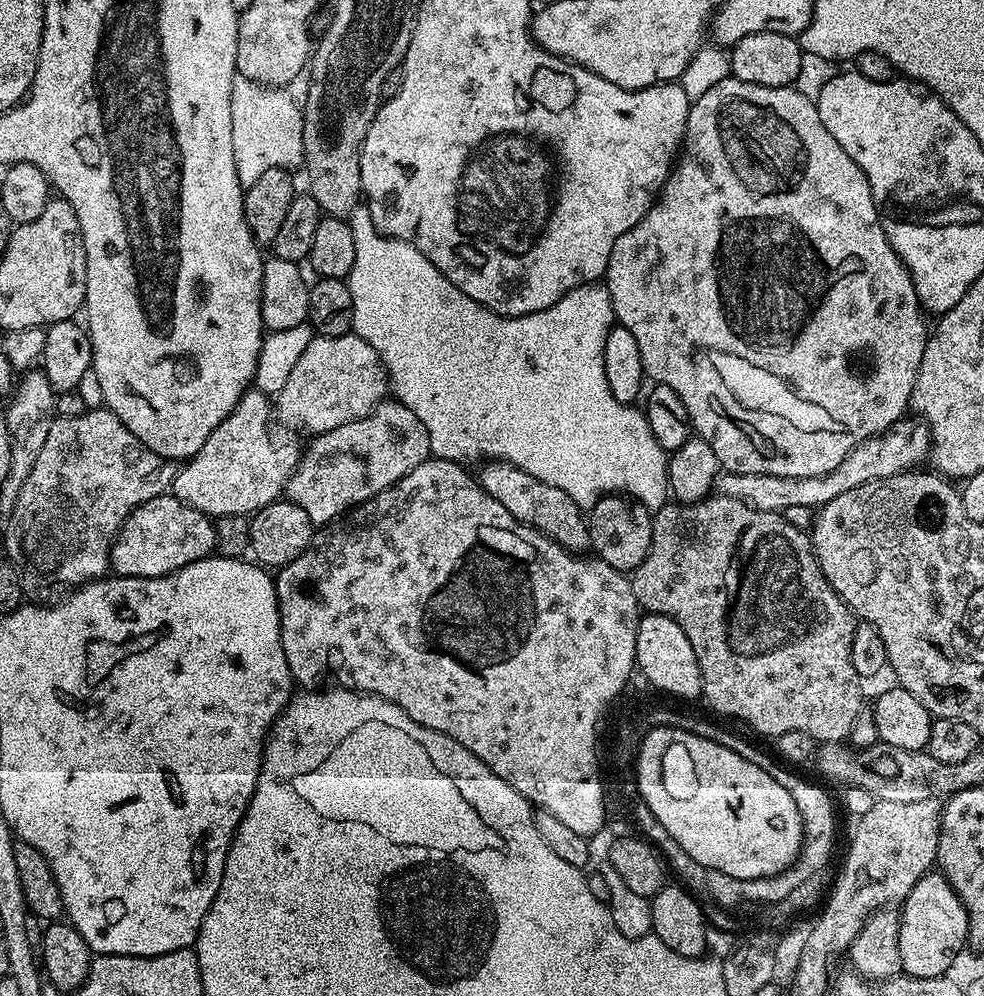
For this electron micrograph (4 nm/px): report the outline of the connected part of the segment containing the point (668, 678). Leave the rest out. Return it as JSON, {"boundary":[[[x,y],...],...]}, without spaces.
{"boundary":[[[641,615],[636,631],[636,668],[660,692],[692,700],[704,691],[698,658],[694,658],[690,638],[682,634],[682,626],[678,626],[678,622],[665,616]]]}

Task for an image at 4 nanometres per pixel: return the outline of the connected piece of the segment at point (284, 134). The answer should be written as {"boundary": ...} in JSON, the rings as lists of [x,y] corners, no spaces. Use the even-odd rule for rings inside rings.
{"boundary":[[[237,75],[230,98],[230,126],[234,142],[234,166],[241,185],[247,186],[271,168],[296,170],[304,162],[304,114],[298,100],[283,87],[265,87]]]}

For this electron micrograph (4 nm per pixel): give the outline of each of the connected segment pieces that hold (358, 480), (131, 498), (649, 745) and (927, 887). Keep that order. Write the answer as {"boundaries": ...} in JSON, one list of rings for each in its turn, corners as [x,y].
{"boundaries":[[[[395,398],[384,399],[366,418],[346,422],[346,426],[313,435],[309,440],[308,449],[297,459],[288,478],[286,499],[302,506],[316,526],[331,524],[357,504],[374,498],[430,456],[426,426],[418,422],[414,410]]],[[[103,406],[87,409],[77,416],[57,416],[42,450],[38,450],[38,458],[34,458],[30,474],[26,474],[26,482],[22,482],[22,490],[18,490],[14,510],[7,513],[8,525],[4,528],[7,559],[19,562],[25,569],[33,568],[38,575],[49,576],[60,584],[72,584],[68,586],[101,579],[109,571],[110,545],[124,527],[126,517],[139,504],[165,495],[177,471],[173,461],[164,460],[144,447],[142,441],[134,438],[124,423]]],[[[656,726],[651,731],[653,732],[648,732],[640,741],[639,751],[636,752],[634,759],[634,782],[636,780],[637,786],[640,787],[639,799],[653,811],[654,817],[658,818],[658,822],[669,831],[670,837],[674,838],[674,841],[678,842],[696,862],[707,870],[722,871],[724,874],[730,874],[732,878],[742,879],[758,879],[778,875],[795,863],[803,844],[804,824],[794,798],[790,796],[785,787],[780,786],[766,770],[762,770],[753,762],[746,761],[741,755],[727,749],[726,746],[719,745],[718,742],[708,741],[694,732],[679,727]]],[[[939,871],[927,872],[902,901],[898,954],[902,954],[903,975],[914,978],[943,976],[956,960],[960,947],[968,944],[968,915],[952,883]]]]}

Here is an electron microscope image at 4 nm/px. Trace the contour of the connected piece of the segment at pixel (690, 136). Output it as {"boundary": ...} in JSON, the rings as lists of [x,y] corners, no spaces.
{"boundary":[[[729,78],[718,82],[718,86],[710,86],[710,90],[706,90],[706,94],[702,94],[702,98],[691,101],[688,109],[688,121],[684,127],[682,147],[672,171],[668,173],[668,180],[661,188],[660,195],[656,197],[651,210],[638,222],[638,226],[626,230],[626,234],[622,234],[622,238],[618,238],[618,242],[614,242],[614,250],[610,250],[610,262],[606,273],[606,287],[612,299],[612,314],[615,323],[619,327],[630,330],[630,334],[634,334],[634,342],[638,342],[638,354],[642,358],[645,377],[656,384],[670,386],[670,390],[674,390],[674,394],[678,394],[678,398],[682,398],[682,406],[686,406],[688,423],[694,429],[695,435],[706,441],[714,450],[714,454],[718,454],[721,469],[724,472],[733,472],[734,474],[774,474],[778,478],[814,478],[815,476],[830,474],[830,470],[839,466],[861,442],[889,431],[905,419],[904,411],[906,413],[909,411],[914,382],[918,378],[930,335],[929,325],[928,328],[924,325],[923,318],[925,319],[925,317],[922,315],[918,294],[914,290],[912,275],[906,270],[906,266],[898,258],[898,254],[890,246],[890,242],[882,230],[882,222],[866,174],[862,174],[858,162],[854,162],[854,158],[850,158],[850,154],[846,154],[846,150],[842,150],[842,146],[838,146],[834,134],[830,134],[830,130],[826,130],[813,97],[811,95],[809,97],[803,96],[802,93],[795,92],[796,90],[792,86],[786,88],[754,86],[750,82]]]}

